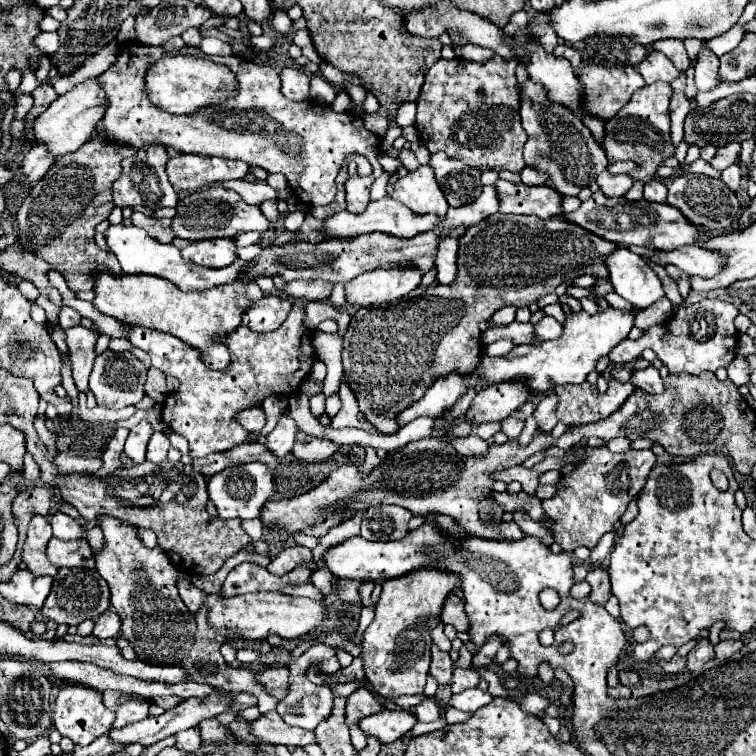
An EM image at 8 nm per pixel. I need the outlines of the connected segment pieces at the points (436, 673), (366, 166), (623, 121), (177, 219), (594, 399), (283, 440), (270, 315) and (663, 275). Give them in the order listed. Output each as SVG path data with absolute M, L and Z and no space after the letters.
M433 647L433 649L431 649L431 655L433 655L433 661L431 661L429 673L435 677L435 681L437 681L439 685L451 683L453 663L451 663L451 659L449 659L449 653L447 653L447 651L439 651L437 647Z
M349 155L349 157L345 159L345 163L349 163L349 161L355 161L355 163L357 163L357 171L359 171L361 175L369 175L369 173L371 173L371 163L367 161L367 157L363 157L363 155Z
M651 83L635 91L635 95L629 99L629 103L605 123L605 141L603 149L607 153L607 159L619 161L619 159L631 159L639 167L631 173L633 179L649 183L653 179L653 173L657 171L659 163L667 157L673 157L675 147L671 145L669 137L669 101L671 101L673 89L667 83Z
M207 187L201 191L195 191L179 201L177 215L173 217L171 229L175 231L175 237L183 237L189 241L201 241L201 239L217 239L217 237L235 237L245 231L265 231L271 223L263 217L259 207L249 205L241 199L239 193L223 189L223 187Z
M615 379L609 381L605 395L599 395L589 383L575 387L555 387L555 393L559 395L557 418L567 426L597 423L613 415L633 391L635 387L631 387L631 383L619 383Z
M283 415L277 421L277 427L265 437L265 445L275 457L281 459L291 451L295 443L295 433L297 433L297 423L289 415Z
M263 297L243 313L243 325L251 331L275 331L289 315L293 303L287 297Z
M643 257L643 259L645 259L645 263L658 275L662 282L665 296L671 301L672 305L674 307L680 305L683 299L678 290L677 283L667 274L665 268L659 266L657 263L651 263L647 257Z

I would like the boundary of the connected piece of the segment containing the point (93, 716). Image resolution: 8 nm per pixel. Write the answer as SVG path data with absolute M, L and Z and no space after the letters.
M69 683L65 685L65 689L61 689L61 693L57 695L57 701L55 701L55 709L53 709L53 725L55 729L73 739L73 743L77 745L89 745L93 743L97 737L101 737L103 733L107 733L113 725L113 719L115 719L115 713L109 711L105 705L103 705L103 699L97 691L85 687L85 685L79 685L79 683Z

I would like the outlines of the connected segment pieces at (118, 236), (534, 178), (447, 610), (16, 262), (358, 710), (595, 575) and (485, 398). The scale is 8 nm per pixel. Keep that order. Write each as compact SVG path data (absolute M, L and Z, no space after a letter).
M111 225L105 233L107 245L109 249L117 255L123 271L127 275L157 275L163 279L169 279L171 283L179 285L183 291L207 291L211 287L219 287L225 283L233 283L239 279L239 275L243 275L243 271L247 271L247 263L255 263L255 261L243 261L237 259L235 263L227 265L227 267L219 267L219 269L211 269L211 267L199 267L195 263L187 263L181 257L181 251L175 245L163 245L157 243L155 239L151 239L143 229L133 227L133 225Z
M525 167L521 171L521 181L525 185L547 185L547 175L541 171L535 171L533 167Z
M451 593L443 605L443 615L441 615L443 623L451 623L457 631L467 631L467 627L471 627L467 623L467 615L463 611L463 601L459 595Z
M11 245L3 251L3 269L9 273L15 273L23 279L29 279L37 285L37 289L41 291L41 295L47 295L55 305L63 305L61 295L55 287L49 285L45 273L51 269L45 261L37 259L35 255L31 255L31 251L23 249L21 245Z
M363 687L353 691L349 697L347 697L347 725L353 725L353 723L359 723L361 719L373 715L373 713L379 713L383 711L383 705L369 693L365 691Z
M593 569L593 571L589 571L589 575L587 575L585 581L591 585L589 597L593 599L593 603L603 605L603 603L611 597L611 585L609 585L609 575L607 575L607 571L603 571L603 569Z
M499 383L487 389L481 389L473 399L465 419L471 425L503 421L517 407L521 407L529 399L527 387L523 383Z

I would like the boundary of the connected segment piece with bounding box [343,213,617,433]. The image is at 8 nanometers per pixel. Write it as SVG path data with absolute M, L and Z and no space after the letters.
M495 213L477 225L471 225L463 239L459 239L459 275L453 285L433 285L425 291L425 295L413 295L389 307L361 307L351 317L351 325L343 337L343 367L345 379L359 399L363 417L373 423L379 433L395 433L397 413L421 399L435 379L449 371L469 373L475 369L481 359L479 323L489 321L501 307L529 307L531 303L537 303L539 297L551 293L551 277L559 277L559 283L563 283L567 281L567 271L571 271L571 277L587 273L595 275L597 281L593 291L597 297L605 297L613 291L605 257L615 249L615 243L607 243L597 235L591 235L591 231L583 231L583 227L567 223L563 215L539 219Z

